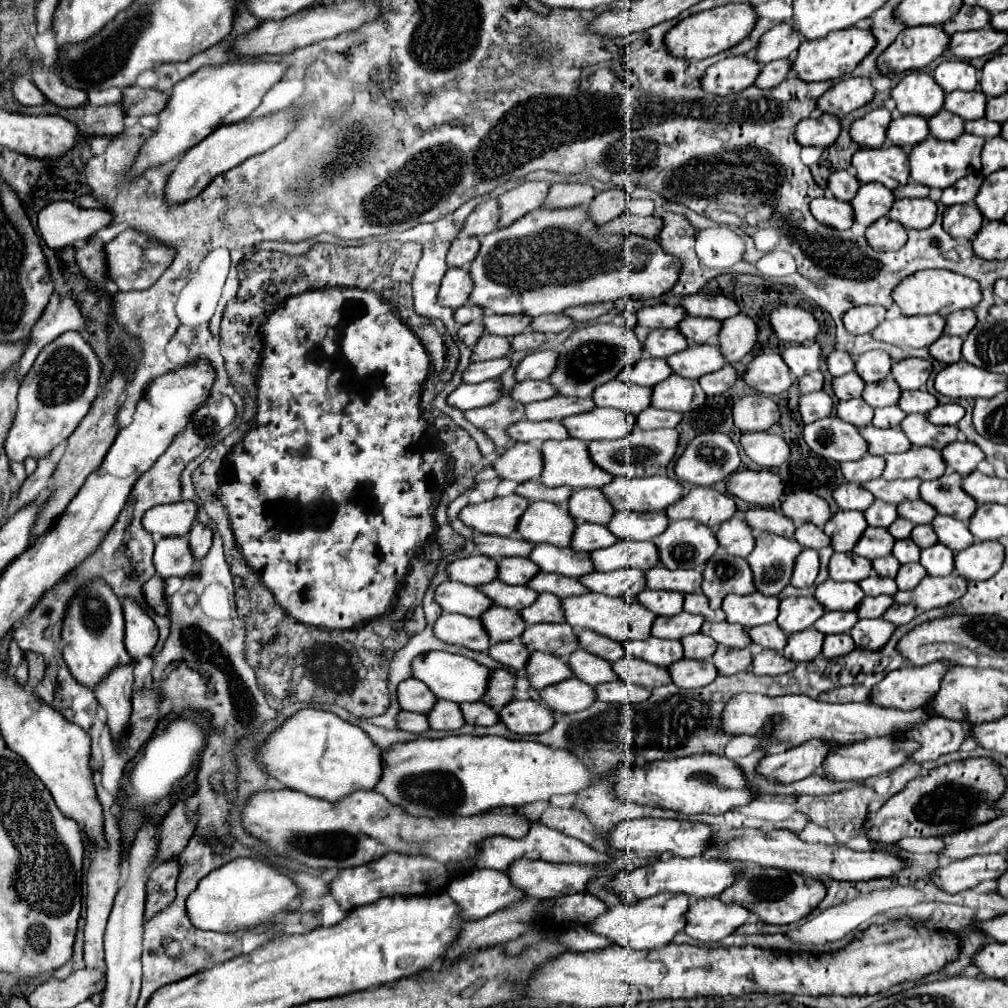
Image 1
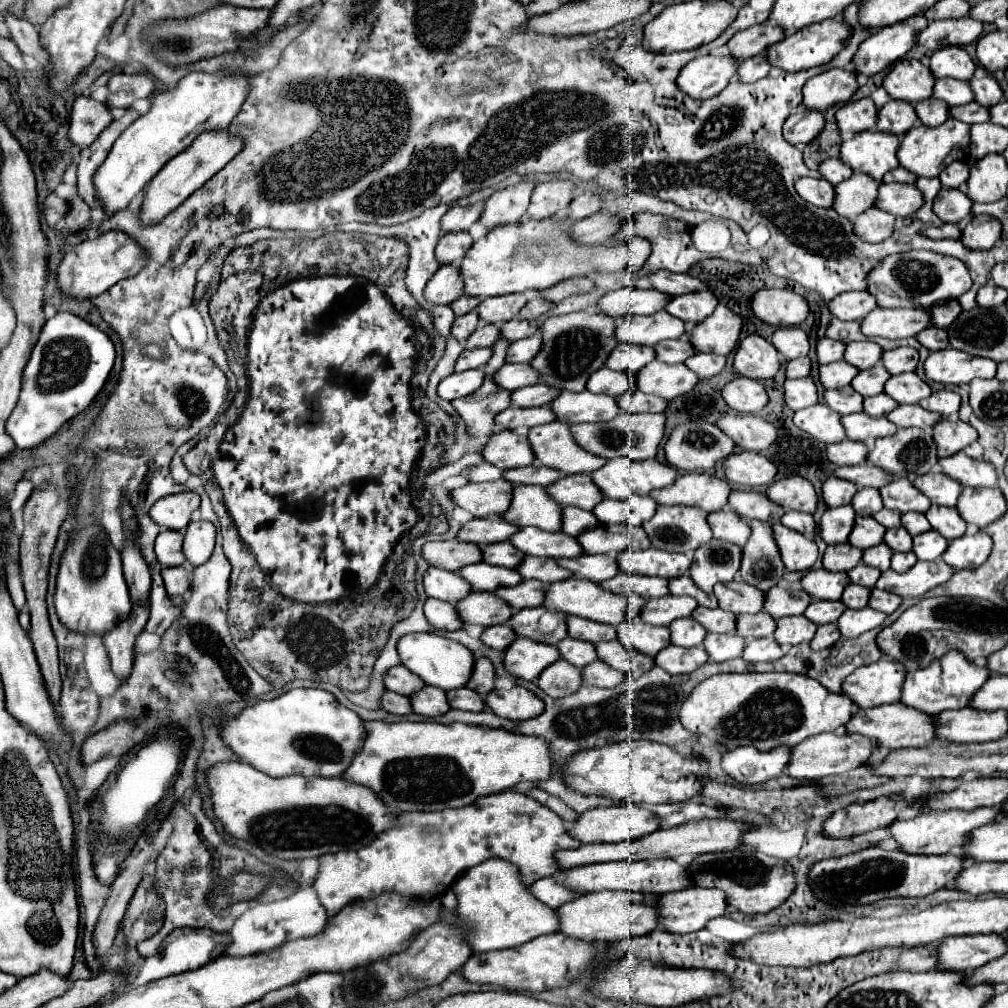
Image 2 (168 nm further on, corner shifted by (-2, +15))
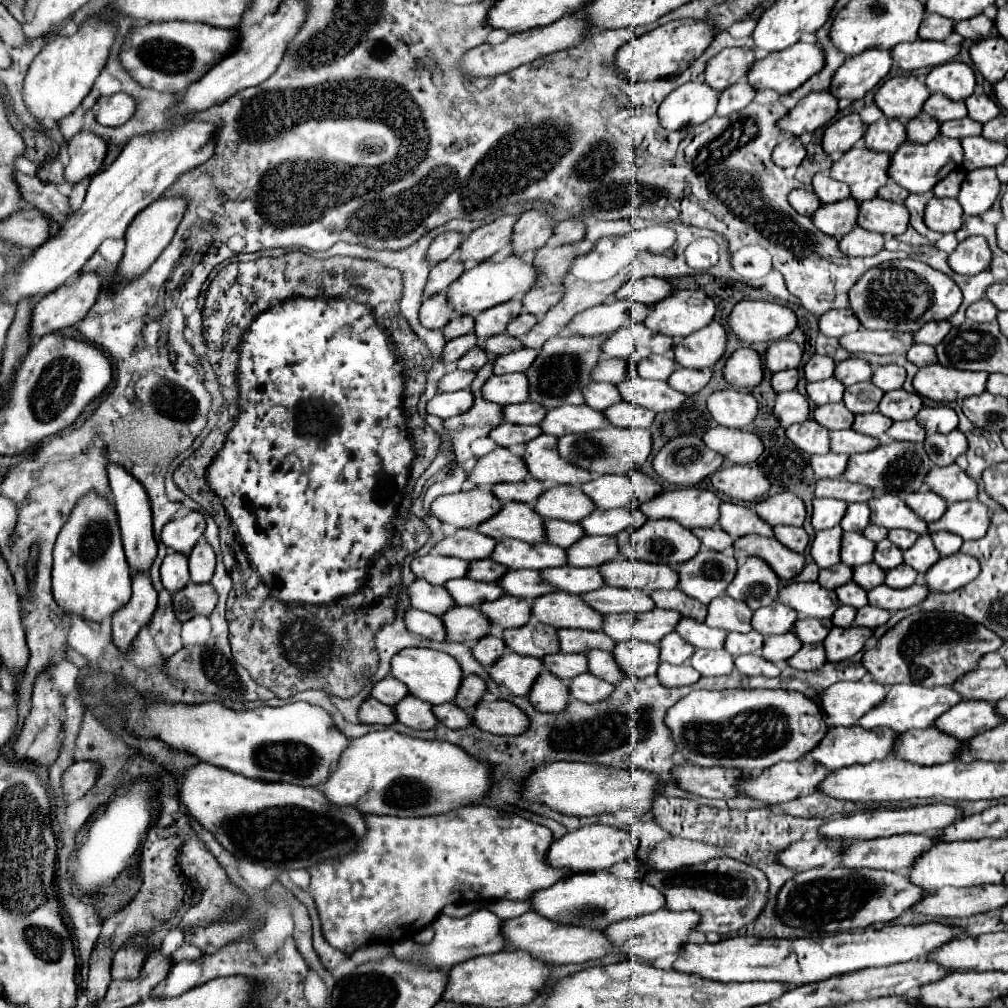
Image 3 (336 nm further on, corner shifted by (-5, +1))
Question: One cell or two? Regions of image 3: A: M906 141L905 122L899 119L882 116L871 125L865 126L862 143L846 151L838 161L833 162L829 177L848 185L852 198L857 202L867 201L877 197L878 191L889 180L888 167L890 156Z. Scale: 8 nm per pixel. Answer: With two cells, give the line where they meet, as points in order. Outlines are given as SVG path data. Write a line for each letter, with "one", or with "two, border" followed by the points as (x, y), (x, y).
A: two, border (861, 143), (871, 150), (886, 152), (889, 156)

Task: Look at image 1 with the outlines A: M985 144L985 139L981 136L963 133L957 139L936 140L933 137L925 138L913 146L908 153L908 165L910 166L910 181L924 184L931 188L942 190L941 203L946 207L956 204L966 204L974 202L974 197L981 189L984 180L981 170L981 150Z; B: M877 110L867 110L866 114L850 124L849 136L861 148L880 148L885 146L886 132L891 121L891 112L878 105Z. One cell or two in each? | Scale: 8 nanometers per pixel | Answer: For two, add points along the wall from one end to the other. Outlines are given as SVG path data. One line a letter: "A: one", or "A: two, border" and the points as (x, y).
A: two, border (979, 173), (973, 172), (965, 175), (942, 190)
B: one

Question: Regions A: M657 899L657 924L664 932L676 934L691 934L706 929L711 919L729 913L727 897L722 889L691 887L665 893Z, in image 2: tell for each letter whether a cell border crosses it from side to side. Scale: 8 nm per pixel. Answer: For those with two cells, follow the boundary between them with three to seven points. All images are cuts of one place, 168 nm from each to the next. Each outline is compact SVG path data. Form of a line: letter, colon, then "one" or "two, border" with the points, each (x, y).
A: one

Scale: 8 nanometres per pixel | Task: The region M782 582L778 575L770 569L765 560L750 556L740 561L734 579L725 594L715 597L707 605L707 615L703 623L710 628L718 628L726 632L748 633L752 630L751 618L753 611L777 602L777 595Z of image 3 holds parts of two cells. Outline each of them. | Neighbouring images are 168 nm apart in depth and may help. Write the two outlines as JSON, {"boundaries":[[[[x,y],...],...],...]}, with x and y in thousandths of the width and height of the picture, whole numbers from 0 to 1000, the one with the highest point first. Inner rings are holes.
{"boundaries":[[[[744,552],[732,559],[728,574],[720,584],[719,590],[737,596],[747,607],[771,597],[775,581],[774,573],[759,556]]],[[[716,589],[701,600],[701,610],[697,618],[704,623],[720,627],[742,628],[746,625],[747,607],[737,596]]]]}

